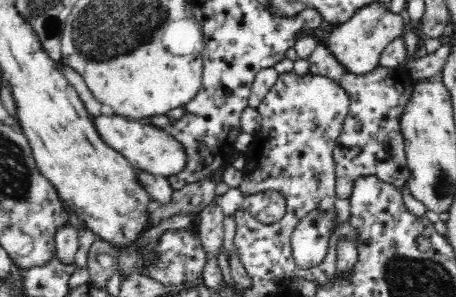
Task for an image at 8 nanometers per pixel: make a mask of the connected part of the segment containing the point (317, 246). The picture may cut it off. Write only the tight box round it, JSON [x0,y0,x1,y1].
[292,210,333,269]

